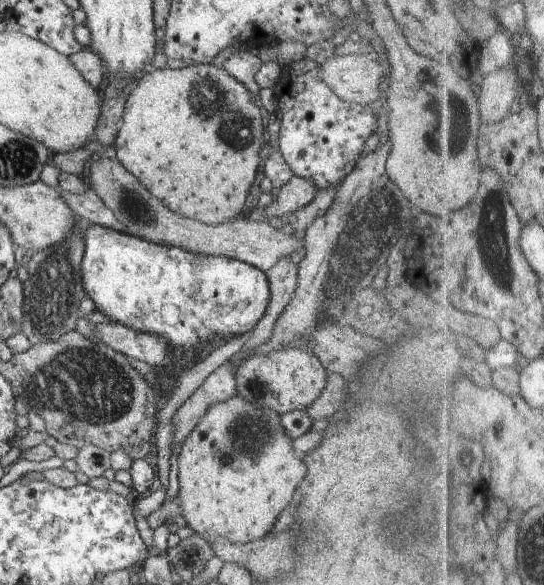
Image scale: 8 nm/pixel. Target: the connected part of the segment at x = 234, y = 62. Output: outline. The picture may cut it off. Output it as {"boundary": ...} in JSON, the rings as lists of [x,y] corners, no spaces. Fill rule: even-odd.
{"boundary":[[[242,50],[237,54],[230,55],[224,61],[222,68],[230,73],[238,81],[246,85],[250,93],[258,94],[259,86],[255,83],[254,75],[262,67],[263,62],[260,57],[251,53],[250,50]]]}

